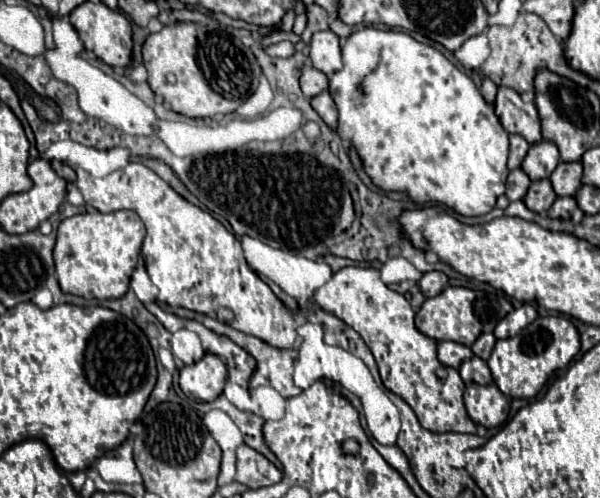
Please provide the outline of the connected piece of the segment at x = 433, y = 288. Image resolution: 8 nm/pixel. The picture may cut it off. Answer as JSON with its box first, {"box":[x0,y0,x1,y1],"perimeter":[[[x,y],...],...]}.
{"box":[418,272,448,296],"perimeter":[[[428,272],[422,276],[422,280],[418,282],[420,290],[424,296],[438,296],[446,286],[448,286],[448,276],[442,272]]]}

